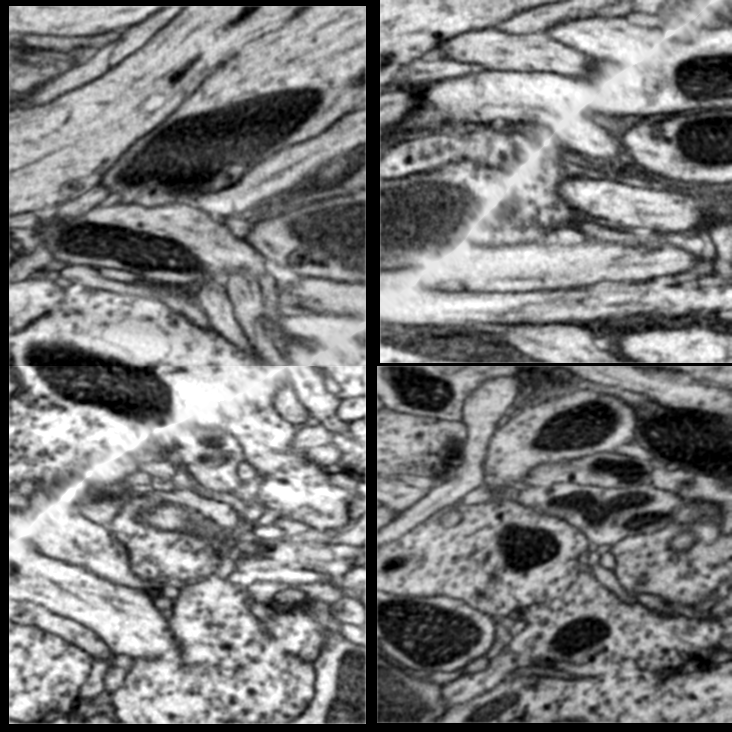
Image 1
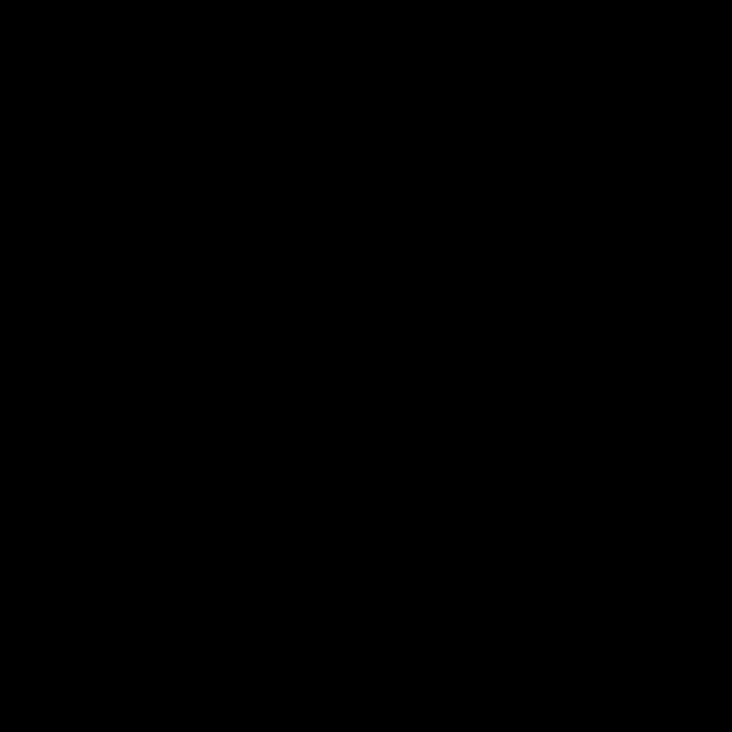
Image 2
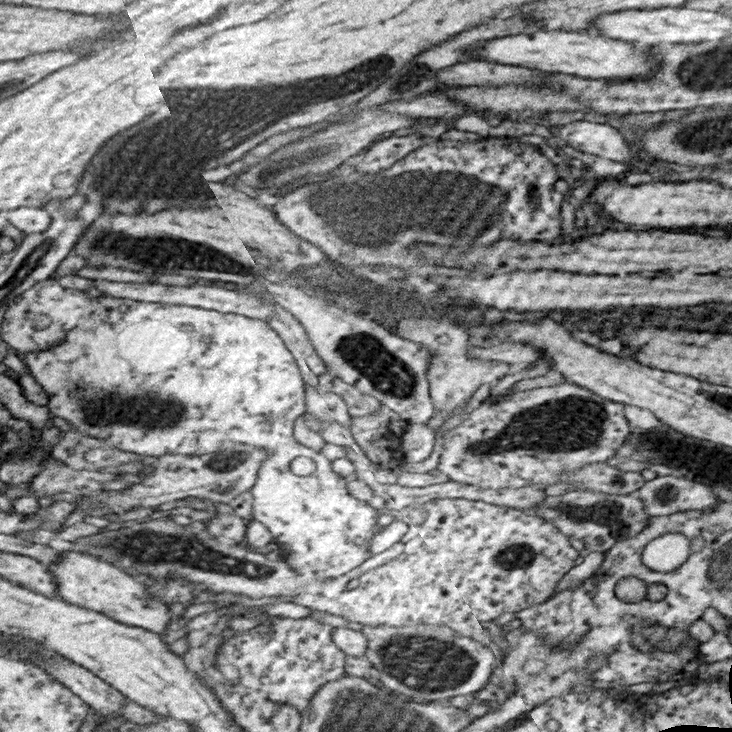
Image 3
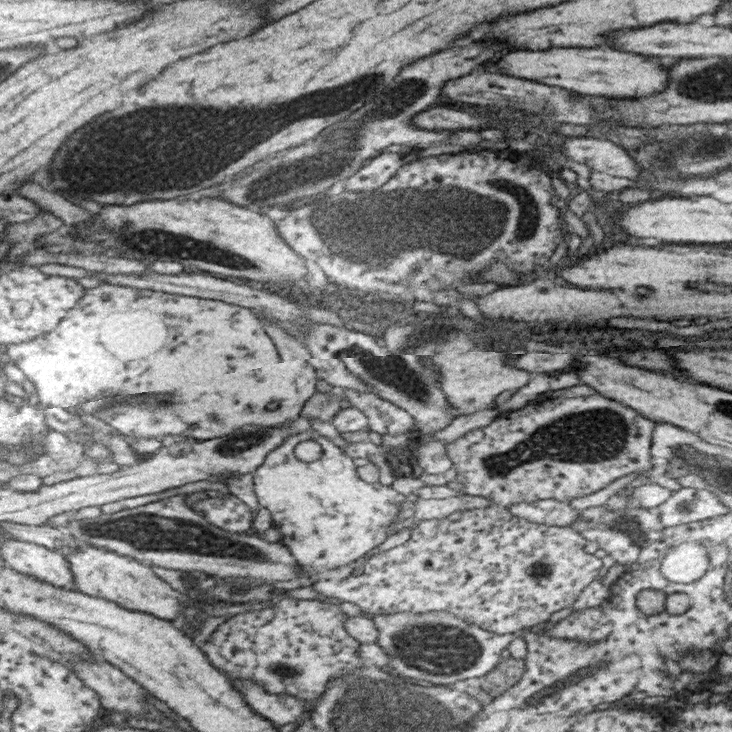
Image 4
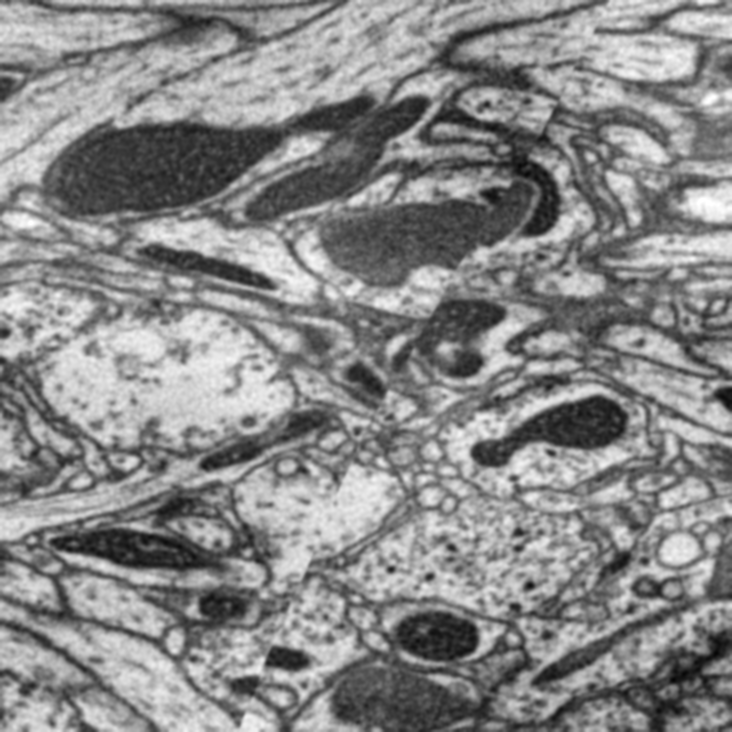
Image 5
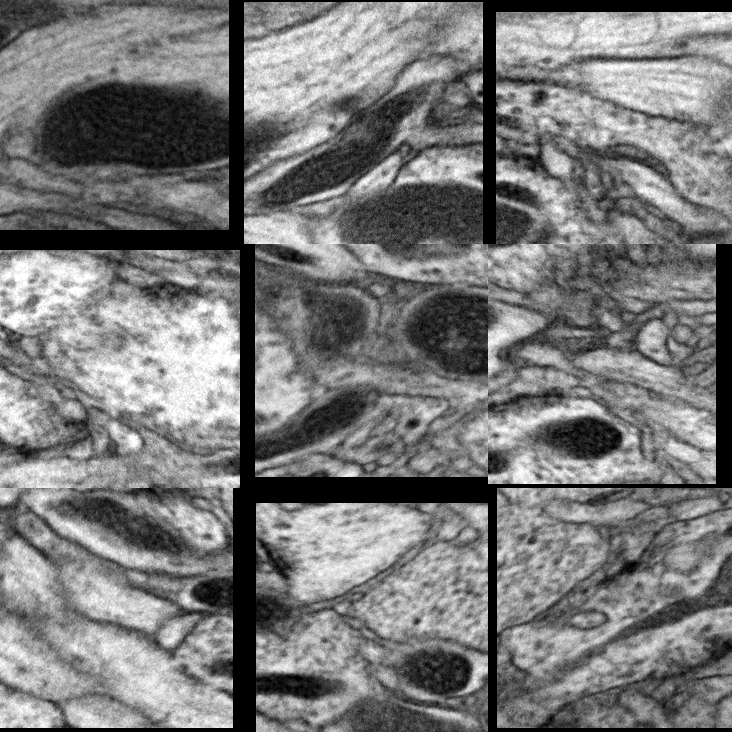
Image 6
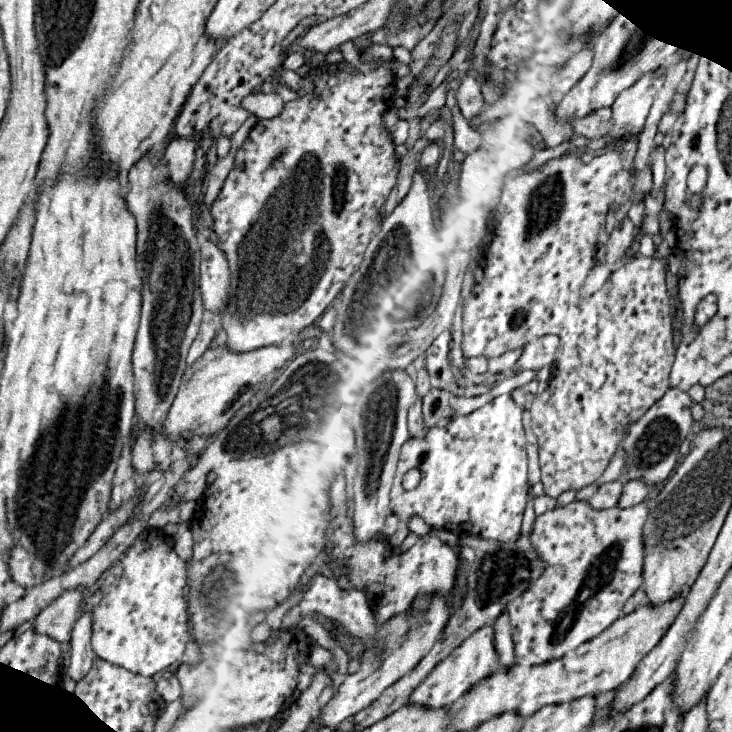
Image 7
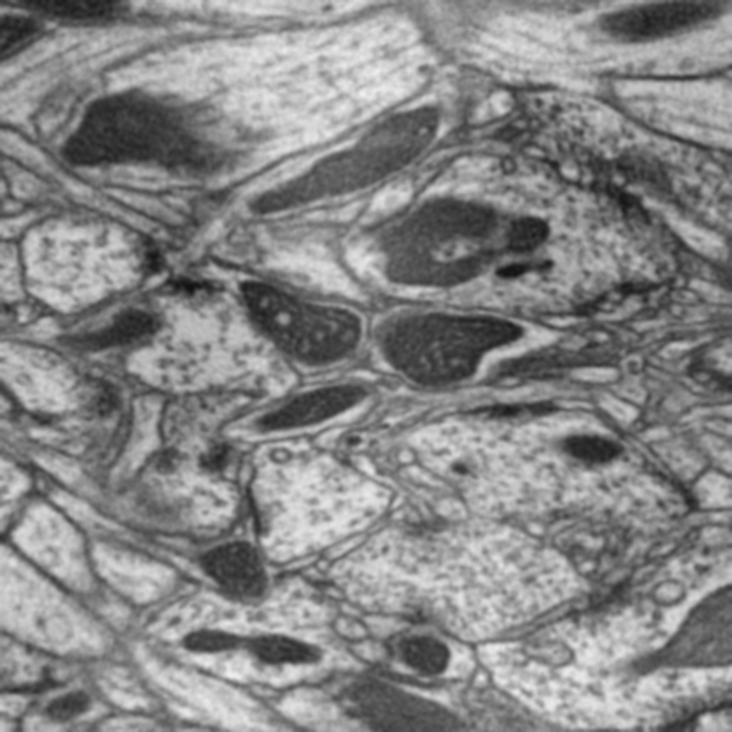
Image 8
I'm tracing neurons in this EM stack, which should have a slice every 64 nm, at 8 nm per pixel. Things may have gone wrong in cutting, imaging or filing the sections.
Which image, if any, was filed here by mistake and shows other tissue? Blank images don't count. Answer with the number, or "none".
none

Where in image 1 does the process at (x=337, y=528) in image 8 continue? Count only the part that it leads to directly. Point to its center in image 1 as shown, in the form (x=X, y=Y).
(x=101, y=362)

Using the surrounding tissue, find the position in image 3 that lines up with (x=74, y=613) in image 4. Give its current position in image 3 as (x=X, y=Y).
(x=69, y=627)

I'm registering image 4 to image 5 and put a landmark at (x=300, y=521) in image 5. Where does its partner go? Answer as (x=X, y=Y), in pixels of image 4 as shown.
(x=321, y=505)

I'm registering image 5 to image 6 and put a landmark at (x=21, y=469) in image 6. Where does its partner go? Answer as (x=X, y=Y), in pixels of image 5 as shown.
(x=18, y=503)

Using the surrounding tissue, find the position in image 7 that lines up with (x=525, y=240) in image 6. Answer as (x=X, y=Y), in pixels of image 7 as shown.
(x=324, y=170)

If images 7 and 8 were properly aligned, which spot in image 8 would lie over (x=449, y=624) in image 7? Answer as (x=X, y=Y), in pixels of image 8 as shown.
(x=166, y=538)

